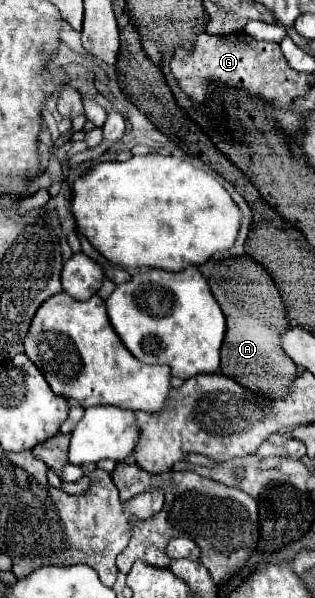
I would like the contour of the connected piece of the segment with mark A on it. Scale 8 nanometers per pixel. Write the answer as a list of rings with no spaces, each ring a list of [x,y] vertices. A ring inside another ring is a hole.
[[[249,255],[229,257],[223,261],[209,259],[199,269],[209,281],[211,291],[227,319],[227,333],[221,347],[221,373],[253,393],[271,399],[287,397],[291,383],[297,377],[297,367],[281,347],[281,335],[289,329],[289,321],[281,293],[271,275]]]

